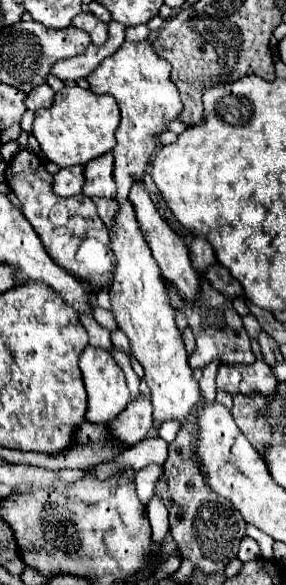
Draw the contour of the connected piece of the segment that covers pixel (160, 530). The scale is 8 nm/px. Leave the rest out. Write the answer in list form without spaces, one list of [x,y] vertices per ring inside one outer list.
[[[153,495],[151,501],[147,503],[147,515],[151,521],[153,539],[155,543],[161,543],[165,533],[169,531],[169,515],[167,515],[167,507],[163,505],[163,501],[157,495]]]

